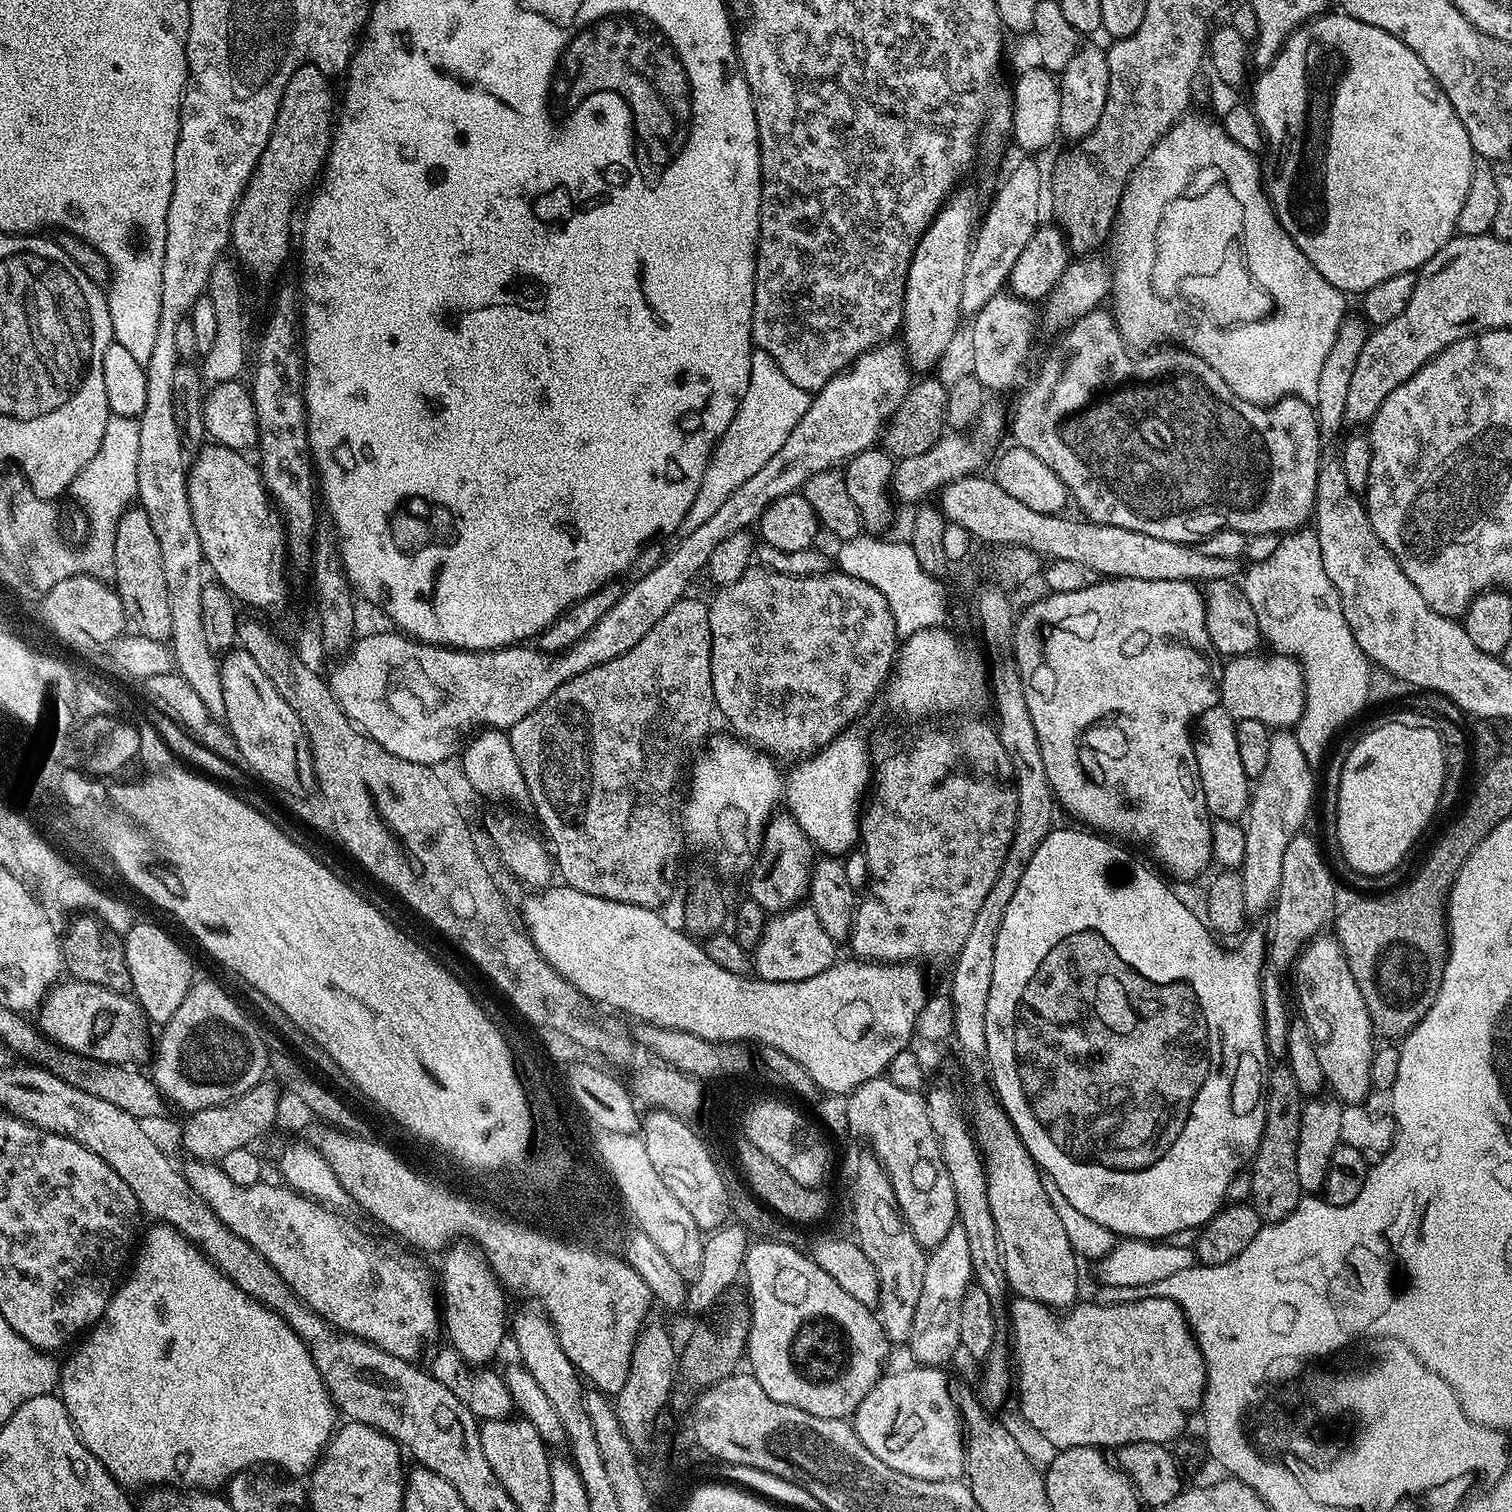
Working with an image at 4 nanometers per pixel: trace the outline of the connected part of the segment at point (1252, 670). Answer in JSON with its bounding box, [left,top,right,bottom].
[1220,654,1304,730]

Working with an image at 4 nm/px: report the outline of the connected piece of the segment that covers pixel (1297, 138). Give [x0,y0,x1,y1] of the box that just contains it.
[1250,14,1478,294]

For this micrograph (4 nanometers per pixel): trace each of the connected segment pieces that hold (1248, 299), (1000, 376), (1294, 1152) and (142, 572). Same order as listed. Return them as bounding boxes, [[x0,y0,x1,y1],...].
[[1180,238,1274,326],[971,294,1036,393],[1250,1066,1302,1224],[114,506,172,641]]

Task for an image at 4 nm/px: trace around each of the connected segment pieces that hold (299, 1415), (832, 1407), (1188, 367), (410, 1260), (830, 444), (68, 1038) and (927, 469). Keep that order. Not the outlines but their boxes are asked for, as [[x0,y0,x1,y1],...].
[[58,1222,338,1490],[744,1240,890,1420],[1010,310,1322,545],[182,1160,442,1362],[327,342,914,766],[38,978,154,1066],[891,402,1006,505]]

